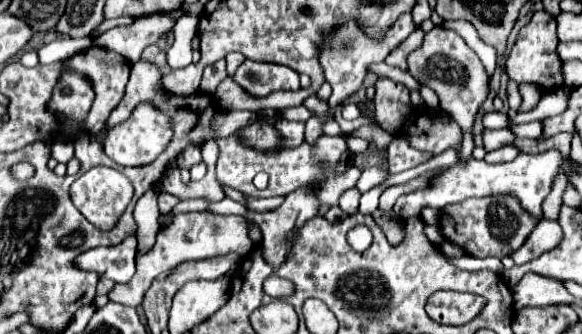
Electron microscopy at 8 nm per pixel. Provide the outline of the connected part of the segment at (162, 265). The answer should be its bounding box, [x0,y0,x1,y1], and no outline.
[108,212,254,306]

